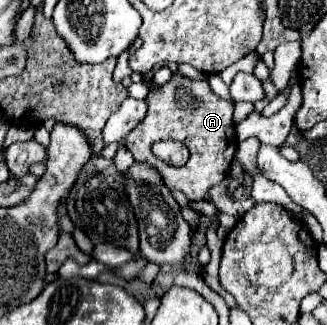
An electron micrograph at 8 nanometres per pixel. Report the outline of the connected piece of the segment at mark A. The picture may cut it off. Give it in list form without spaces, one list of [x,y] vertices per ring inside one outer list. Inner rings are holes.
[[[175,73],[167,85],[161,85],[157,91],[151,91],[147,95],[147,105],[149,105],[147,117],[125,139],[127,149],[133,153],[135,161],[147,161],[149,165],[153,165],[161,173],[161,181],[165,181],[169,189],[179,189],[187,195],[187,199],[201,201],[211,185],[217,185],[227,177],[231,161],[237,151],[237,137],[233,127],[233,103],[217,97],[209,87],[207,79],[191,81],[181,73]],[[179,89],[193,97],[195,101],[193,109],[181,109],[175,97]],[[159,139],[177,139],[185,143],[185,147],[191,153],[189,161],[183,167],[169,167],[167,163],[159,161],[151,153],[151,143]]]

